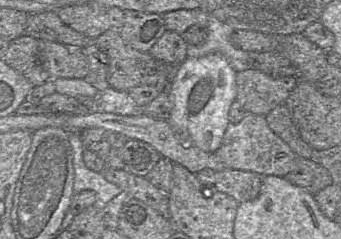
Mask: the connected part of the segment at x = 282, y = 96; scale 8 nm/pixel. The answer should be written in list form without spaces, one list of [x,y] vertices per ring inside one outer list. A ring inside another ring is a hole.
[[[247,69],[236,76],[237,101],[248,114],[266,116],[276,106],[286,102],[299,81],[297,77],[272,77],[257,69]]]

